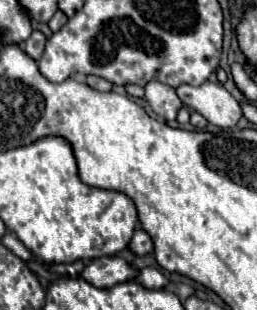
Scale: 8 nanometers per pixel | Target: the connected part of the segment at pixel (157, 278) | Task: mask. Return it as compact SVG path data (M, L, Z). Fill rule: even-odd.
M143 268L143 270L139 270L135 282L139 282L145 288L157 288L159 290L159 288L163 288L167 284L167 278L155 268Z

